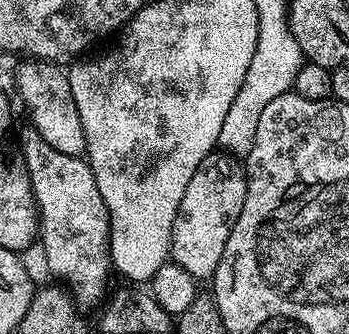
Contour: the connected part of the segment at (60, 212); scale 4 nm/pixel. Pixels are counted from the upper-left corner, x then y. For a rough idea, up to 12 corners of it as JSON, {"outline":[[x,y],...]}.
{"outline":[[31,137],[21,150],[47,267],[91,307],[113,276],[91,164]]}

